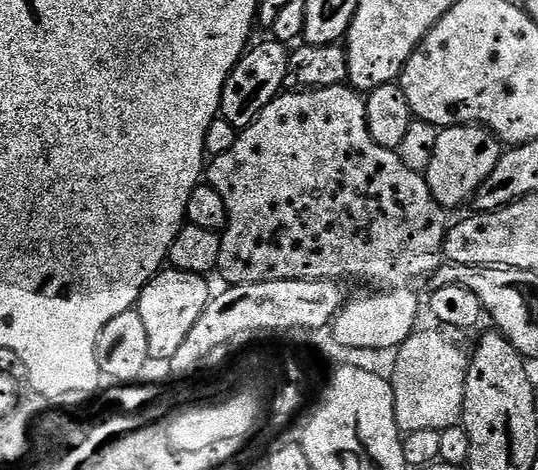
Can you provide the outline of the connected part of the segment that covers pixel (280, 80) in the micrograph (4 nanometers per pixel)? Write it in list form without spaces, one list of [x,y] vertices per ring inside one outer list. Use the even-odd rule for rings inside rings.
[[[276,40],[268,41],[258,46],[250,45],[235,64],[231,76],[227,76],[227,84],[223,84],[219,117],[227,120],[227,124],[234,126],[238,132],[246,130],[259,116],[259,112],[263,112],[263,108],[267,108],[267,104],[271,104],[271,100],[278,98],[286,89],[290,47]]]

